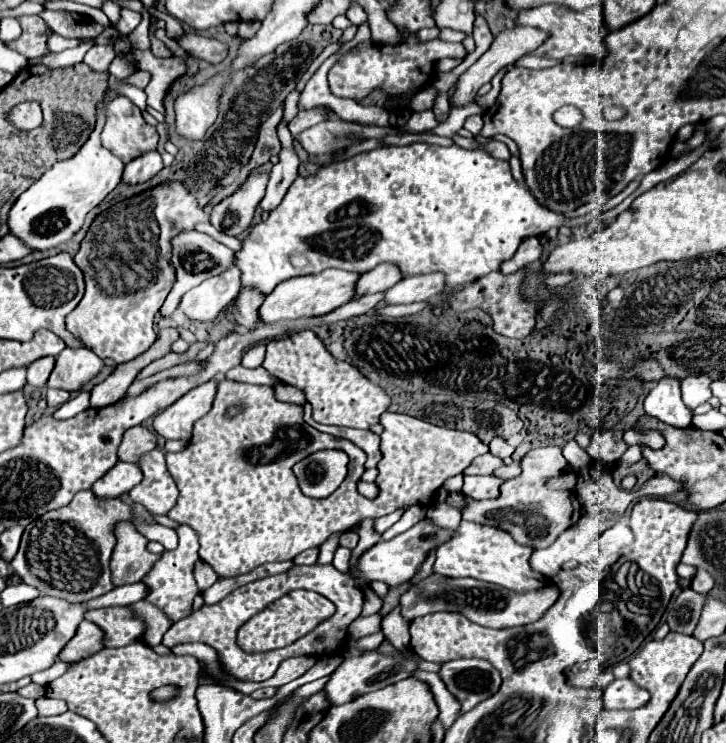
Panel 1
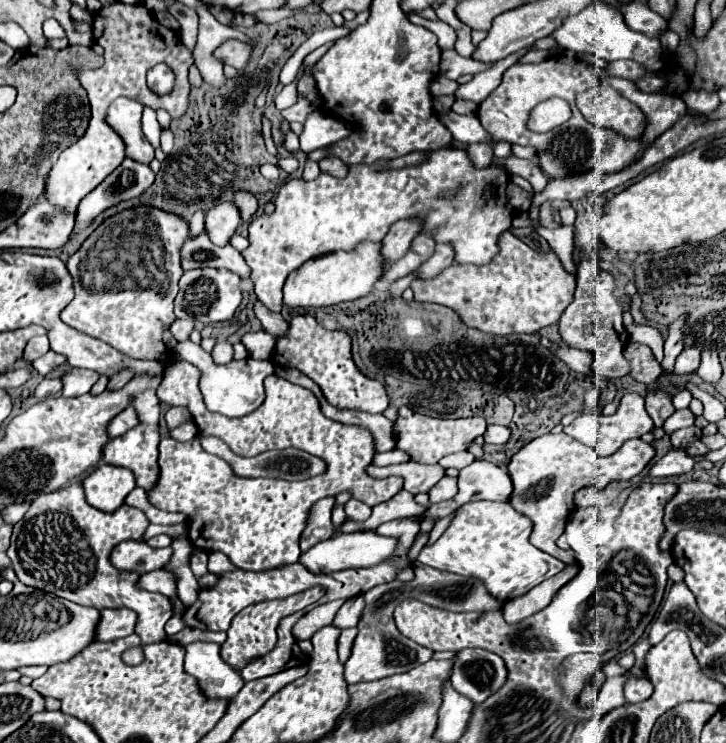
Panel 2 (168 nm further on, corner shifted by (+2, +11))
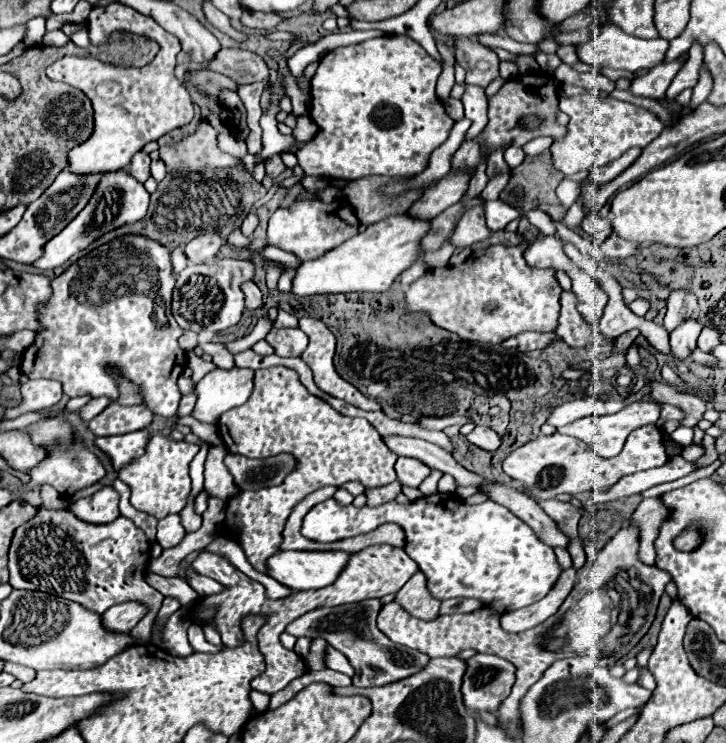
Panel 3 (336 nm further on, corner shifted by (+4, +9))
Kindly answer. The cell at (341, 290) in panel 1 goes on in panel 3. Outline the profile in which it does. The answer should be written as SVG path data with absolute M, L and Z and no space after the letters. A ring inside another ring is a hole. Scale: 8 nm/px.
M392 215L374 225L370 225L364 233L344 241L340 247L328 251L324 257L314 261L304 261L296 269L296 277L292 281L292 293L296 297L310 295L330 295L330 293L380 293L386 291L394 279L410 267L420 255L420 239L428 231L426 221L412 219L410 215Z

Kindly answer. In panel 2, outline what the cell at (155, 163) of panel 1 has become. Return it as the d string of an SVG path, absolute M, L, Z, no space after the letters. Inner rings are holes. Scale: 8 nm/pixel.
M126 159L118 169L114 169L106 177L106 181L98 185L98 189L92 189L80 201L72 235L82 233L86 227L90 227L102 211L118 205L120 201L144 195L152 183L154 173L148 165L136 165L136 161Z

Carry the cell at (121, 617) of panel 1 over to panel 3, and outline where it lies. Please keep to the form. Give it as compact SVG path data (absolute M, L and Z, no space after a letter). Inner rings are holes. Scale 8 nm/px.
M38 507L36 515L14 531L8 553L10 585L14 589L52 593L68 601L76 601L100 615L118 603L142 603L148 607L148 613L136 629L130 631L130 635L136 641L146 643L152 637L152 625L164 601L164 595L144 581L144 565L150 559L148 551L150 543L144 531L122 515L112 523L94 525L76 519L68 509Z

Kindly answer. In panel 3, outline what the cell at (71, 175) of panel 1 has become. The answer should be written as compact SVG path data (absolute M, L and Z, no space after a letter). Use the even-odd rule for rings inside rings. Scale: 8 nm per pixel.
M112 3L106 7L94 7L90 11L88 33L92 43L108 43L110 35L120 31L154 39L160 45L160 51L152 59L152 63L144 65L142 69L122 69L102 63L94 57L62 57L46 69L46 75L52 81L82 89L94 107L92 135L82 145L68 151L66 171L72 171L74 175L96 175L128 167L132 155L140 151L148 141L156 141L172 129L188 125L194 117L190 93L186 87L178 85L178 79L174 75L176 55L182 49L180 41L164 31L154 19L128 5Z

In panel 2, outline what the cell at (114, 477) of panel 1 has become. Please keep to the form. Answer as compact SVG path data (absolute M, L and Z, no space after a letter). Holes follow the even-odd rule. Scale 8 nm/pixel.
M98 465L96 471L84 479L86 501L104 513L116 511L126 495L134 489L134 475L128 469L118 469L112 465Z

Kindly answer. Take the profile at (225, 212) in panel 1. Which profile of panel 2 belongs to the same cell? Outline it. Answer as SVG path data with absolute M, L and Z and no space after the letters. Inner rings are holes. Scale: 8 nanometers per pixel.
M220 203L206 213L206 235L214 245L228 245L230 237L236 233L240 225L240 213L232 203Z

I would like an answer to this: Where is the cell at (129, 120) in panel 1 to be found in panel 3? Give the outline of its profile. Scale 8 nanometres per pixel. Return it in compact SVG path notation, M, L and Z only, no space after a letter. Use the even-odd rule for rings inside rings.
M138 151L132 157L132 163L130 163L128 171L130 171L130 175L134 175L134 179L144 183L150 177L150 155L144 153L144 151Z

